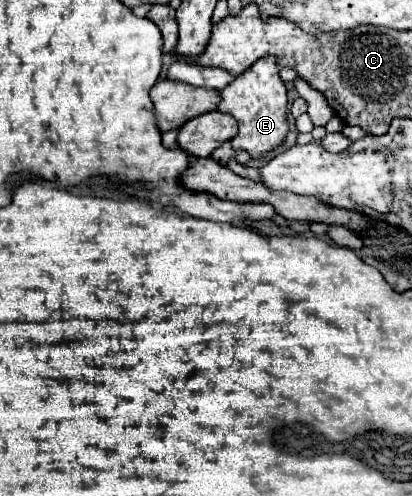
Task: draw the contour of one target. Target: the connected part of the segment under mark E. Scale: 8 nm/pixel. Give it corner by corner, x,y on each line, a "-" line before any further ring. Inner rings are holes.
273,56
259,58
255,66
245,70
241,76
237,76
227,88
221,90
221,104
219,110
231,114
239,122
239,134
231,140
231,146
235,150
245,150
251,158
261,160
271,150
281,146
285,142
285,136
289,132
287,126
287,90
283,80
279,80
277,64

